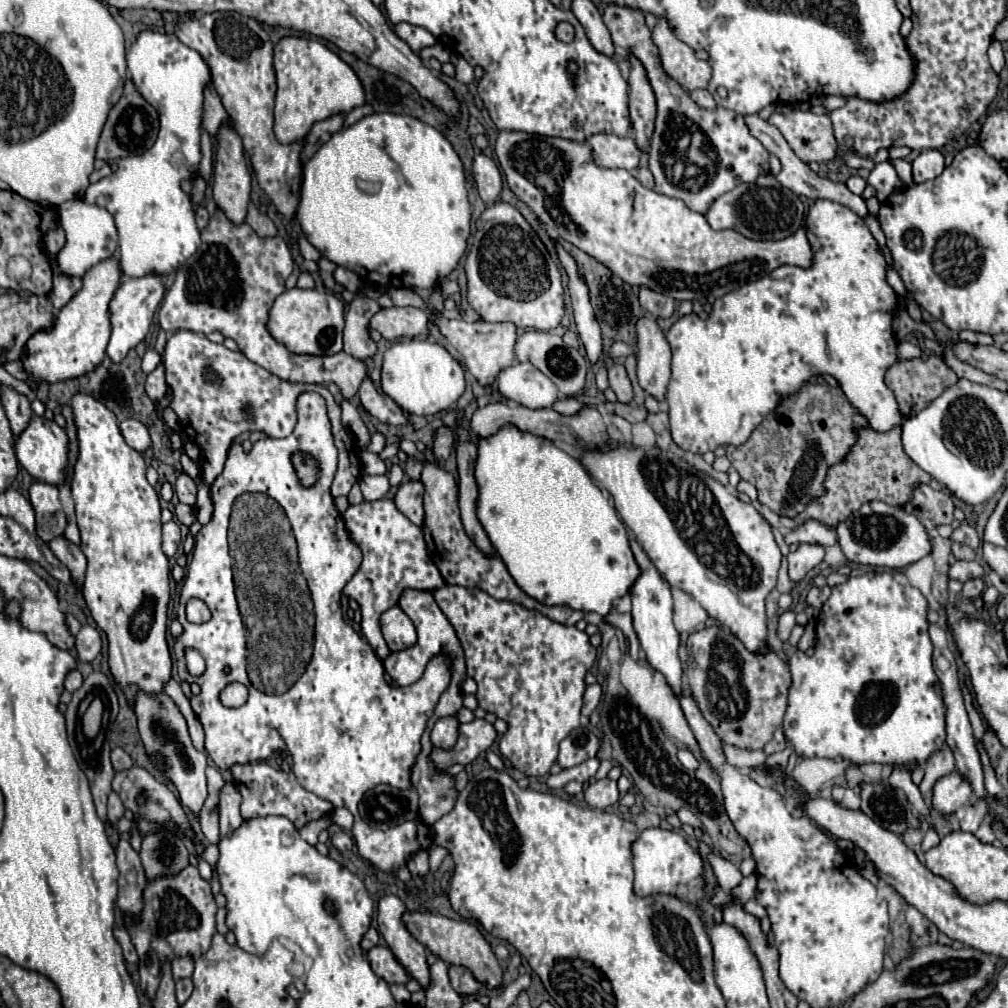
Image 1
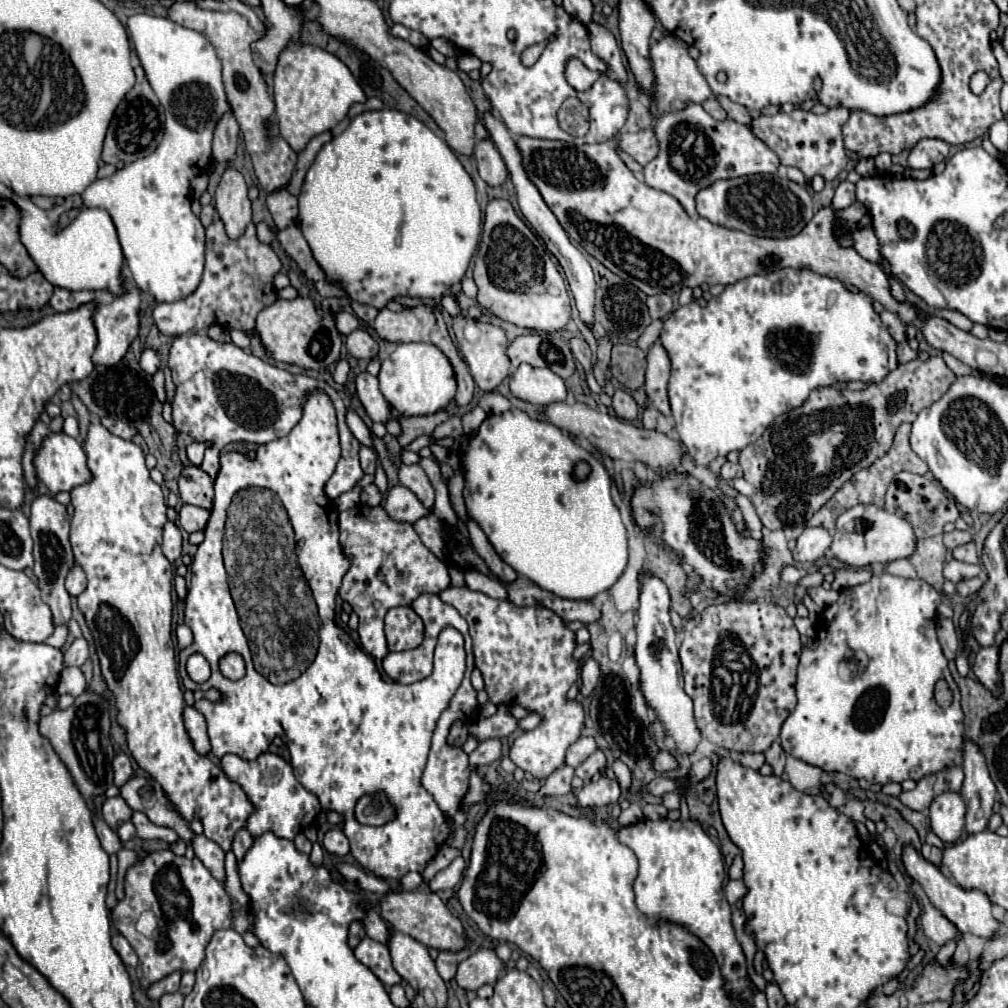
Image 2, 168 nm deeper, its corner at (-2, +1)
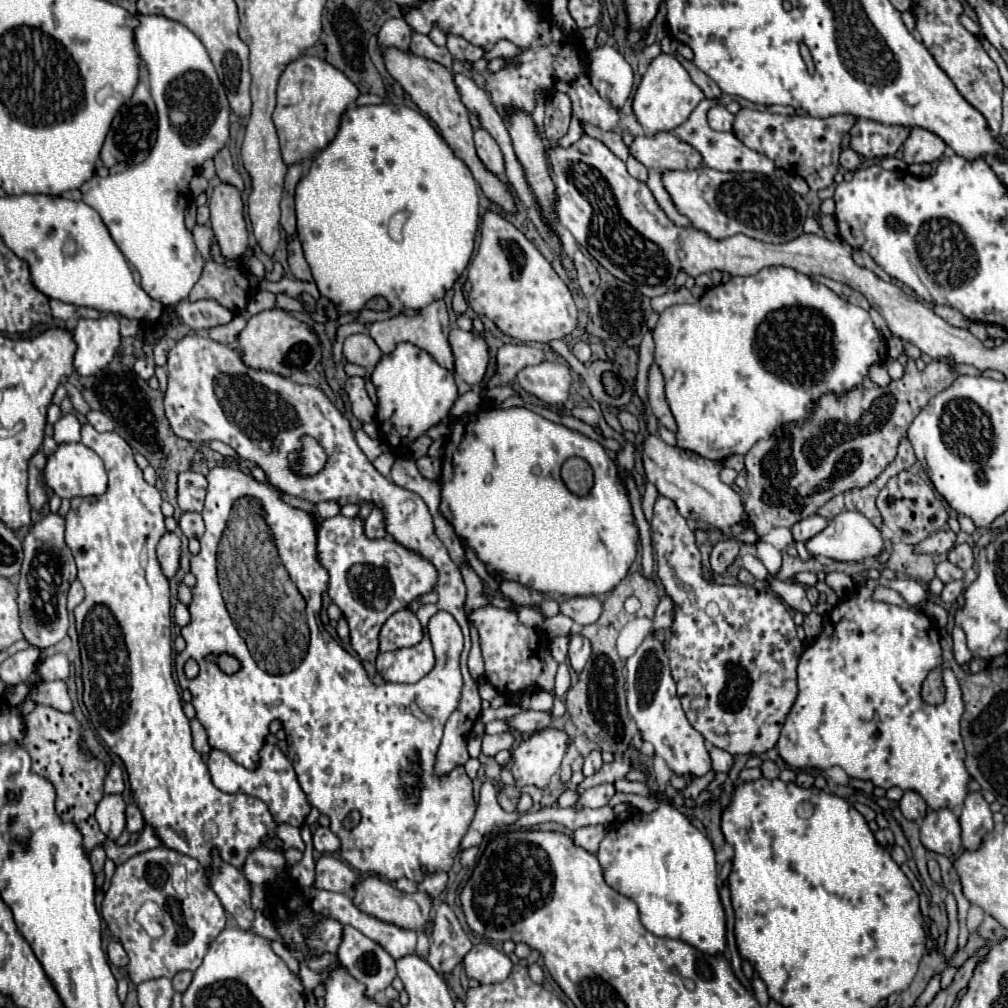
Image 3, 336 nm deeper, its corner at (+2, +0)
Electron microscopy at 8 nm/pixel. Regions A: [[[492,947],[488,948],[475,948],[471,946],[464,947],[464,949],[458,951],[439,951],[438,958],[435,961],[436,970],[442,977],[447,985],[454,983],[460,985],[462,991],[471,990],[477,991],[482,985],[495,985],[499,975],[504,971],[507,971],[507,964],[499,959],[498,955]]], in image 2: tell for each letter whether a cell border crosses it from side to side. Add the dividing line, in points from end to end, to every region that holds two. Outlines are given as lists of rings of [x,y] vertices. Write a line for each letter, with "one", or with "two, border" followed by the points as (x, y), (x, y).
A: two, border (472, 949), (470, 954), (456, 967), (453, 982)

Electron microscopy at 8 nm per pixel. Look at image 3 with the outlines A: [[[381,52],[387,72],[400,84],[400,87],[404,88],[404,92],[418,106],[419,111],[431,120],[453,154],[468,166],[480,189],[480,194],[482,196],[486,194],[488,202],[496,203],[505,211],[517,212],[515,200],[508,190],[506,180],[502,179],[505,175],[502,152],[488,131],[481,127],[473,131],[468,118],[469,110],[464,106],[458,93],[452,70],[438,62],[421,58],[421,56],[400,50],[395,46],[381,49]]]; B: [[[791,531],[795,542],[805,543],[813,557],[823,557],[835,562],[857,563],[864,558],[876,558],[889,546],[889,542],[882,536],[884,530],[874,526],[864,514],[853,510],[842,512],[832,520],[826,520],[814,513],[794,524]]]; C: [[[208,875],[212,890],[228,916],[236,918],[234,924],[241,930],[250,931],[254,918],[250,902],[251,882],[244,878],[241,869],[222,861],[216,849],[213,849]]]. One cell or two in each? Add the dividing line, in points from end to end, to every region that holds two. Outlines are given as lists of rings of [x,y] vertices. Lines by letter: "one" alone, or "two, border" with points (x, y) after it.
A: two, border (473, 131), (472, 138), (477, 157), (490, 171), (501, 178)
B: two, border (829, 520), (820, 531), (804, 542)
C: one

